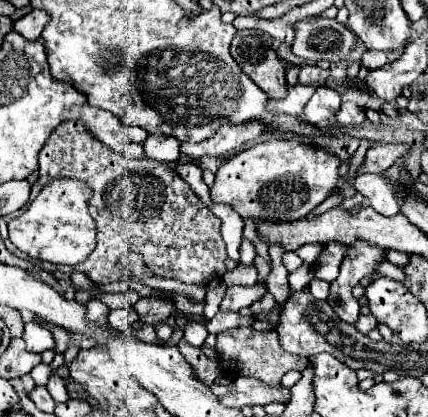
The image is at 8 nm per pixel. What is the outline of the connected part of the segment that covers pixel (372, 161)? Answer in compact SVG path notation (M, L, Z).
M374 144L368 152L366 152L366 158L362 162L362 166L356 170L356 176L358 174L368 174L368 172L384 172L388 170L398 158L406 156L410 150L408 144Z

